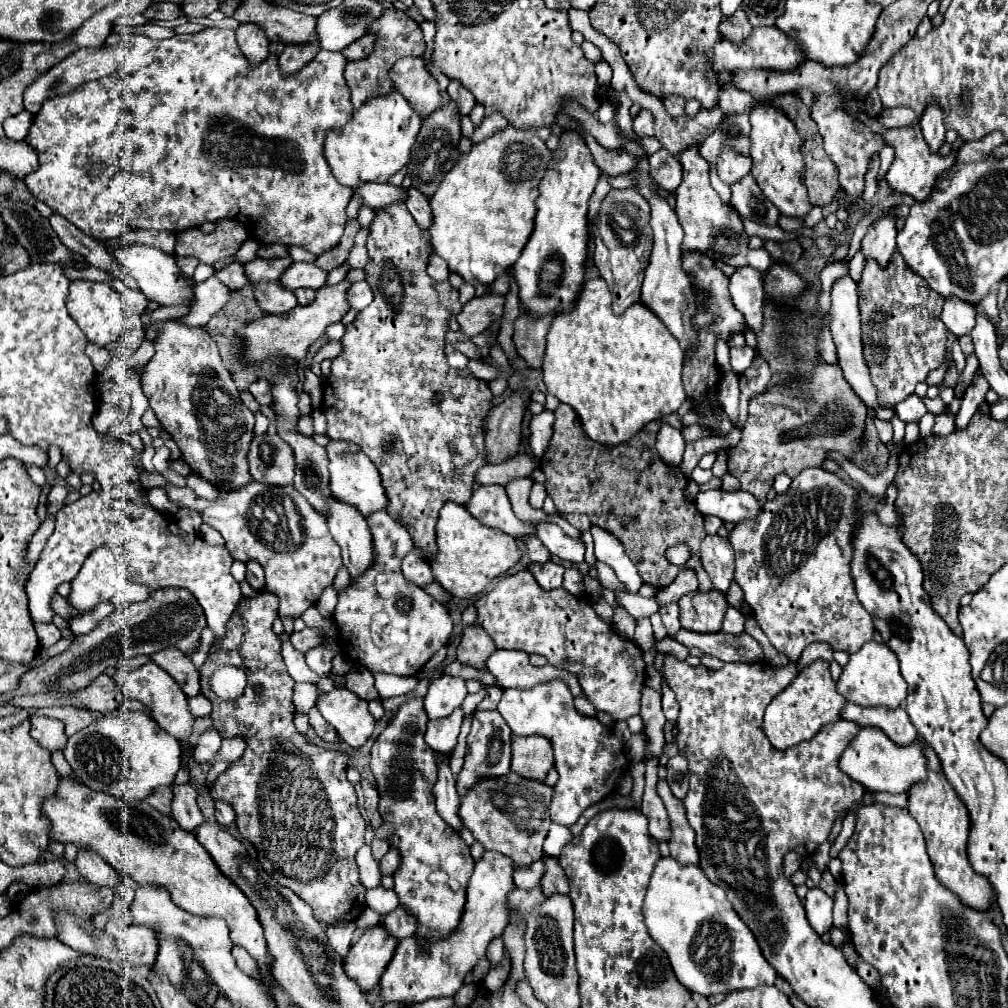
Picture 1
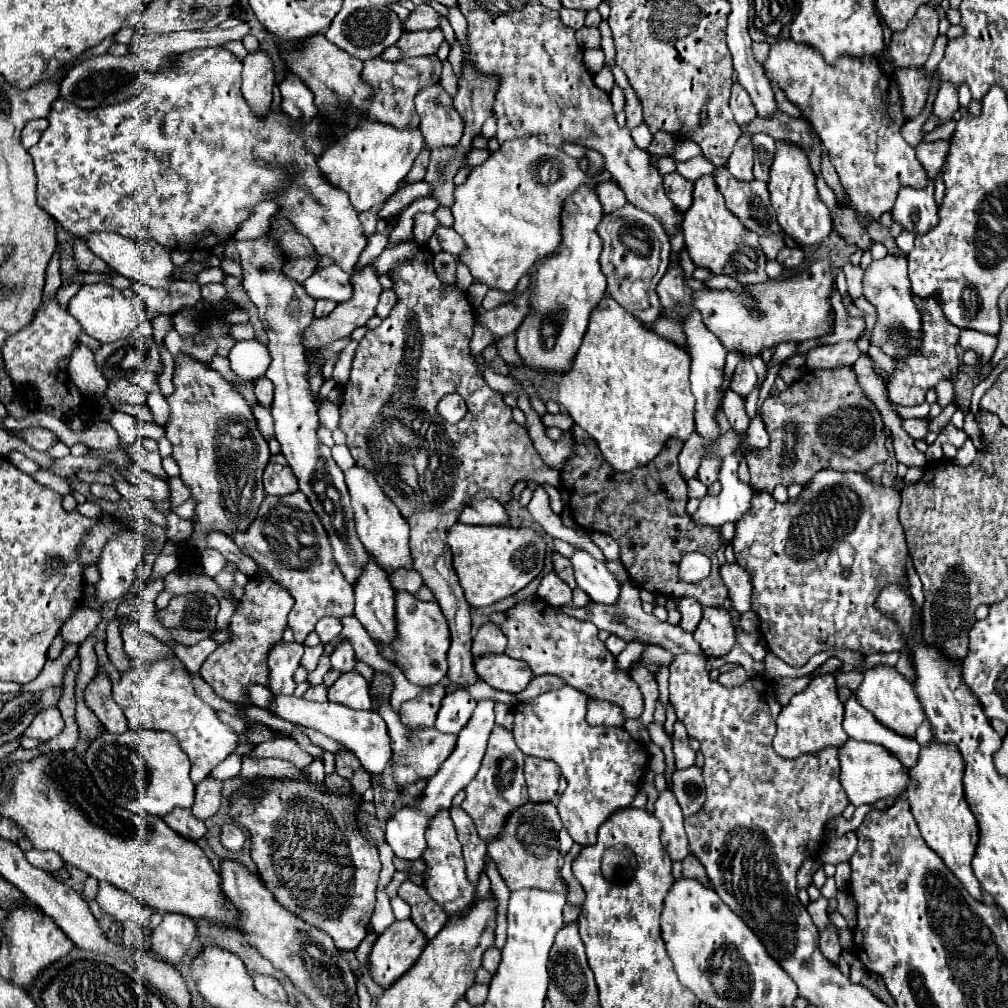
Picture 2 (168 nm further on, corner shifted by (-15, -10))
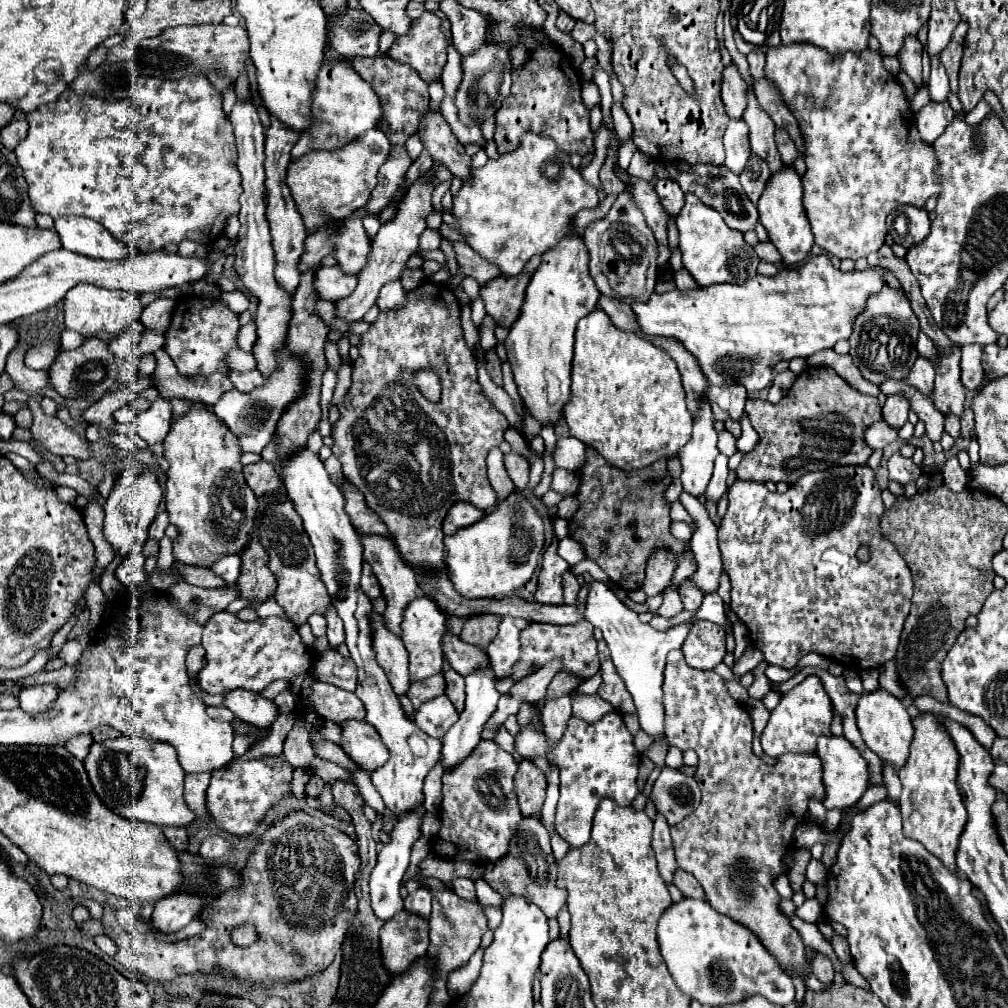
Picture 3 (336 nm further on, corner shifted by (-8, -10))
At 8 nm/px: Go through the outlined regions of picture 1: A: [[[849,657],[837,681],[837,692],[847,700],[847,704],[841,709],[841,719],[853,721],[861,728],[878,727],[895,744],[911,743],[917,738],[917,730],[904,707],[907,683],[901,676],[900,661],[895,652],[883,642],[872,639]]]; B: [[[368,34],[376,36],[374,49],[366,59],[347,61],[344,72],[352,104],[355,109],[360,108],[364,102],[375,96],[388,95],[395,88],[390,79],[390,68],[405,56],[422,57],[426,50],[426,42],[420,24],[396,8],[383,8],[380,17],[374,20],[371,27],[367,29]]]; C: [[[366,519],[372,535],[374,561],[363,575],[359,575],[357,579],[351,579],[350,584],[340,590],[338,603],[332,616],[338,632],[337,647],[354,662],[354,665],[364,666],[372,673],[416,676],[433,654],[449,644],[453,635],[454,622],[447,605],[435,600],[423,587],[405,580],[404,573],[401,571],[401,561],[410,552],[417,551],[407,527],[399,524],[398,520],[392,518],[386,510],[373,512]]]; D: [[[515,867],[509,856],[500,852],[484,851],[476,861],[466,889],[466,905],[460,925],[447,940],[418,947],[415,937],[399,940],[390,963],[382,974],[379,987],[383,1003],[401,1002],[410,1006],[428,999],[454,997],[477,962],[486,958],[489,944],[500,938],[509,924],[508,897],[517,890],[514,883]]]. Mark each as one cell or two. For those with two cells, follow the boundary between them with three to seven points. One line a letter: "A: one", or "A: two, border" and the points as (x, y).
A: two, border (847, 703), (856, 703), (866, 708), (869, 706), (886, 706), (890, 709), (903, 706)
B: one
C: one
D: one

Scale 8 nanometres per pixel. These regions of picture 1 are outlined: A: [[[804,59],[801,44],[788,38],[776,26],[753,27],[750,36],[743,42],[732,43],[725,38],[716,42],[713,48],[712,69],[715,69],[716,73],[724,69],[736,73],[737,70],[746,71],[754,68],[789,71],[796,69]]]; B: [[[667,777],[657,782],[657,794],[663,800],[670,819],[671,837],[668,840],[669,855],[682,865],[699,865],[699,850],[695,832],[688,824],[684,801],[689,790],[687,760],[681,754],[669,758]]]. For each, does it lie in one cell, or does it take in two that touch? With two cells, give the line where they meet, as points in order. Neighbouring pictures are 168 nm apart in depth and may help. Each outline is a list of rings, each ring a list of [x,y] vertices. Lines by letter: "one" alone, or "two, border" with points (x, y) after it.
A: one
B: two, border (665, 780), (670, 791), (682, 800)

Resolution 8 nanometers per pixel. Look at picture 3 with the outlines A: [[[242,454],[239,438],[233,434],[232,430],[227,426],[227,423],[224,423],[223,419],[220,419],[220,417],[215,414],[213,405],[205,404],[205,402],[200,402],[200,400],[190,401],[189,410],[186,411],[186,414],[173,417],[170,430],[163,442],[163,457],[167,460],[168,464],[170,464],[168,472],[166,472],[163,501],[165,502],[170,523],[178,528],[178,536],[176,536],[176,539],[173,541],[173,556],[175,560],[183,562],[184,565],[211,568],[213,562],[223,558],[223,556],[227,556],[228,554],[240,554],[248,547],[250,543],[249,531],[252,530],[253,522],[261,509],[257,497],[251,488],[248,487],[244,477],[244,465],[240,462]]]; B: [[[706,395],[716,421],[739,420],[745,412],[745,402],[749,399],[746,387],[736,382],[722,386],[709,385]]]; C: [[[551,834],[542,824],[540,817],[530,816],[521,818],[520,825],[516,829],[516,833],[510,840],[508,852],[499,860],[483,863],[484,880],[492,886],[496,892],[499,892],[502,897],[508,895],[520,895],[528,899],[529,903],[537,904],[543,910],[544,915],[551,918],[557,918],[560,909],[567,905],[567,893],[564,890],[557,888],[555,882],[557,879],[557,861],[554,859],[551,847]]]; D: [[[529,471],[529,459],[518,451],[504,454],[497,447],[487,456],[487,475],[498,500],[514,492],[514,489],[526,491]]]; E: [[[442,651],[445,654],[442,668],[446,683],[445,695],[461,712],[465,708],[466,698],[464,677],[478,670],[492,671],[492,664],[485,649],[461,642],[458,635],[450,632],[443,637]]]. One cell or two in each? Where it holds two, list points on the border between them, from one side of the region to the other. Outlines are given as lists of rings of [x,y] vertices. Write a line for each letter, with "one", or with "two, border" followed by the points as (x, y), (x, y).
A: one
B: one
C: one
D: two, border (505, 454), (503, 456), (503, 466), (516, 488)
E: two, border (445, 659), (453, 669), (463, 677)

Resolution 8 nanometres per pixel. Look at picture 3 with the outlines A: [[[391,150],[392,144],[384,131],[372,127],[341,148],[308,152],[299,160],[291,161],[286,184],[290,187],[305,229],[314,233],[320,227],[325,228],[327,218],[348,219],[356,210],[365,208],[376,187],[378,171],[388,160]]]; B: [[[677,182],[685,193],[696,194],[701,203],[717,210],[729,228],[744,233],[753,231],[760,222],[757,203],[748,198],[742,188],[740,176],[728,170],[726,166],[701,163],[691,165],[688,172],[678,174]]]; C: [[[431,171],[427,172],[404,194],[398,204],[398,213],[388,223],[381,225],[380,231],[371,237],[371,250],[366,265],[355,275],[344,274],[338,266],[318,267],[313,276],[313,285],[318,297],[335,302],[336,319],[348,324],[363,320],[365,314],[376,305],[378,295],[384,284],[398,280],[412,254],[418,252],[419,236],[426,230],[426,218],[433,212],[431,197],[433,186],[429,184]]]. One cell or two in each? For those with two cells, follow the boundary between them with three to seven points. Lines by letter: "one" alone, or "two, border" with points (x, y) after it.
A: one
B: one
C: two, border (355, 275), (355, 287), (350, 293), (335, 302)

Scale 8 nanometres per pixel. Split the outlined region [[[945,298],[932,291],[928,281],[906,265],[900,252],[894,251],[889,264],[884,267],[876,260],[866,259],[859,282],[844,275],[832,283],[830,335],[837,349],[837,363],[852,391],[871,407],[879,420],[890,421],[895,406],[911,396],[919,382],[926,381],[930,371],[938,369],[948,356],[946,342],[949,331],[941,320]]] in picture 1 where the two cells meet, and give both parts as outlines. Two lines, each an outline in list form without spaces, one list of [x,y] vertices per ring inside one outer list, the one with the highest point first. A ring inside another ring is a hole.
[[[894,251],[889,264],[884,267],[876,260],[866,259],[860,281],[857,282],[863,353],[869,368],[872,384],[876,387],[877,401],[883,407],[895,408],[901,400],[911,396],[919,382],[926,381],[930,371],[938,369],[948,356],[946,342],[949,331],[941,320],[945,298],[932,291],[928,281],[906,265],[900,252]]]
[[[844,275],[832,283],[830,312],[830,335],[837,349],[837,363],[843,371],[845,380],[852,387],[852,391],[862,399],[866,407],[871,407],[879,420],[890,421],[895,414],[895,408],[883,407],[877,401],[876,387],[872,384],[869,368],[864,359],[863,337],[861,332],[861,314],[859,310],[859,294],[857,283],[850,275]]]

